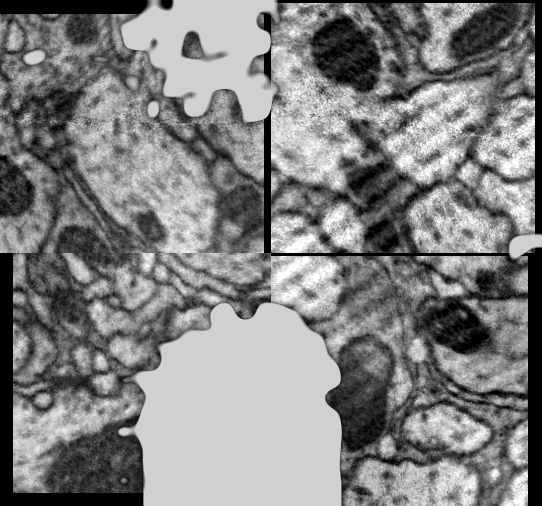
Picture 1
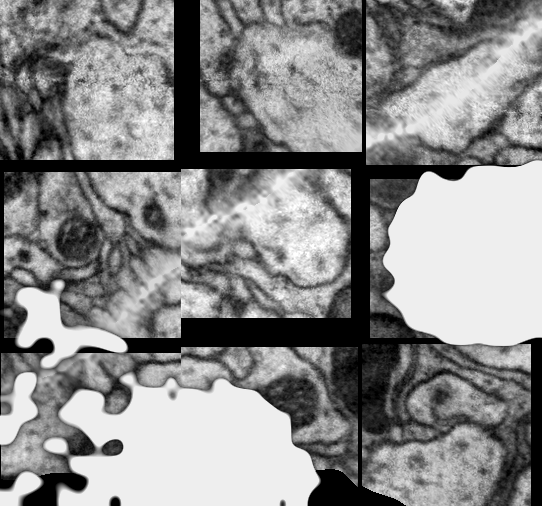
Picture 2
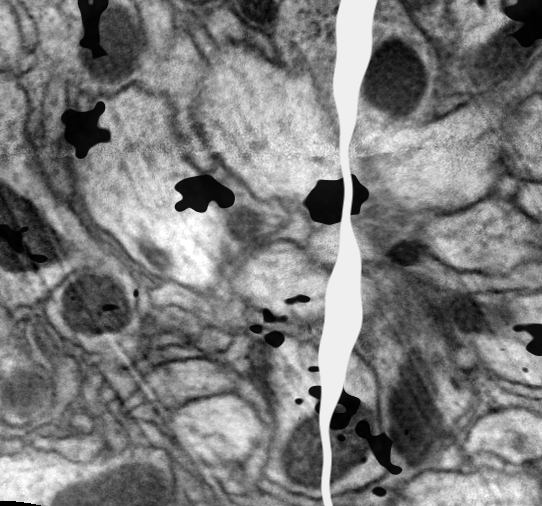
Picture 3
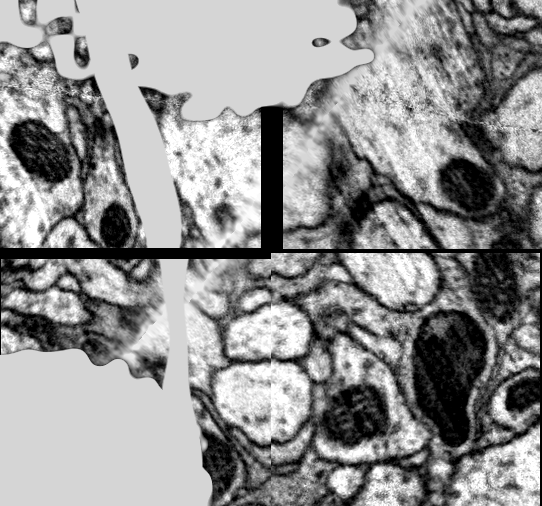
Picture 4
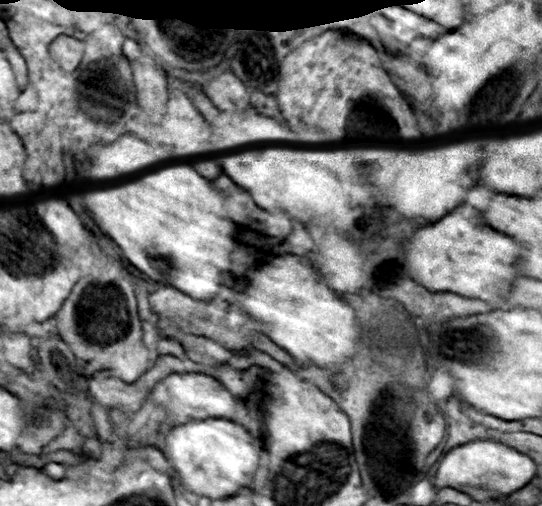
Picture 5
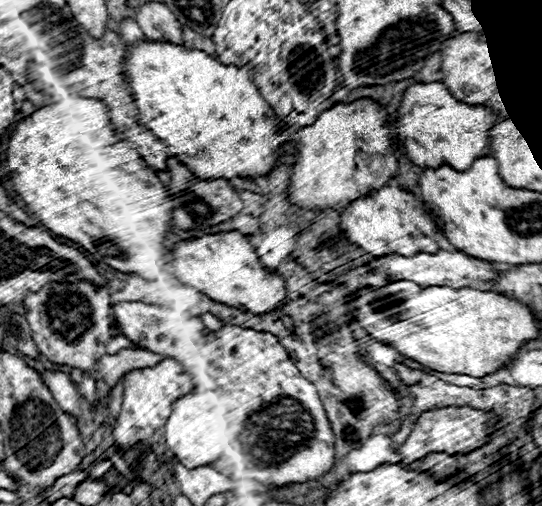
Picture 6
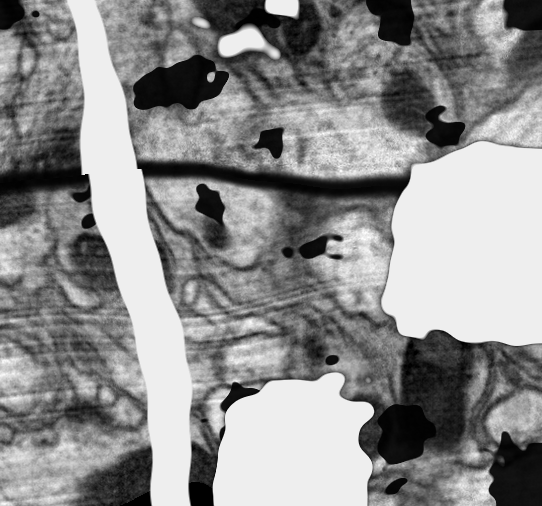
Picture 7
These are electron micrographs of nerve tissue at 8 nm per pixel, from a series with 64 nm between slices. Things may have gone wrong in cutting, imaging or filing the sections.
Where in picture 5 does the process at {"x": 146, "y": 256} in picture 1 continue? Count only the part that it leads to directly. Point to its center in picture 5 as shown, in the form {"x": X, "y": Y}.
{"x": 151, "y": 333}

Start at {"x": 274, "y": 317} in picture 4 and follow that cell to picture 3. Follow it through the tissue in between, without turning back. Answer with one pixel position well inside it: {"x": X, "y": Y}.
{"x": 176, "y": 382}

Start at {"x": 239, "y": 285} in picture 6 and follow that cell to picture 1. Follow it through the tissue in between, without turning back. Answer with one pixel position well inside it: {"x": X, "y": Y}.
{"x": 299, "y": 280}

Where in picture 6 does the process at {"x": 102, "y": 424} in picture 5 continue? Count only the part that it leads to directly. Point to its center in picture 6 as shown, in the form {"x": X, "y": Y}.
{"x": 88, "y": 388}

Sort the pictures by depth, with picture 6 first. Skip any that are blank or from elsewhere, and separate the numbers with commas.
6, 3, 5, 1, 7, 2, 4

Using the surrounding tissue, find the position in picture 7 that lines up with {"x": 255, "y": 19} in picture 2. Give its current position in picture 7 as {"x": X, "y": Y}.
{"x": 298, "y": 96}

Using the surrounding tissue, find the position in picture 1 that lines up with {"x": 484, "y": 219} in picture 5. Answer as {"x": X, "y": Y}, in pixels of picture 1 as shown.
{"x": 470, "y": 196}

